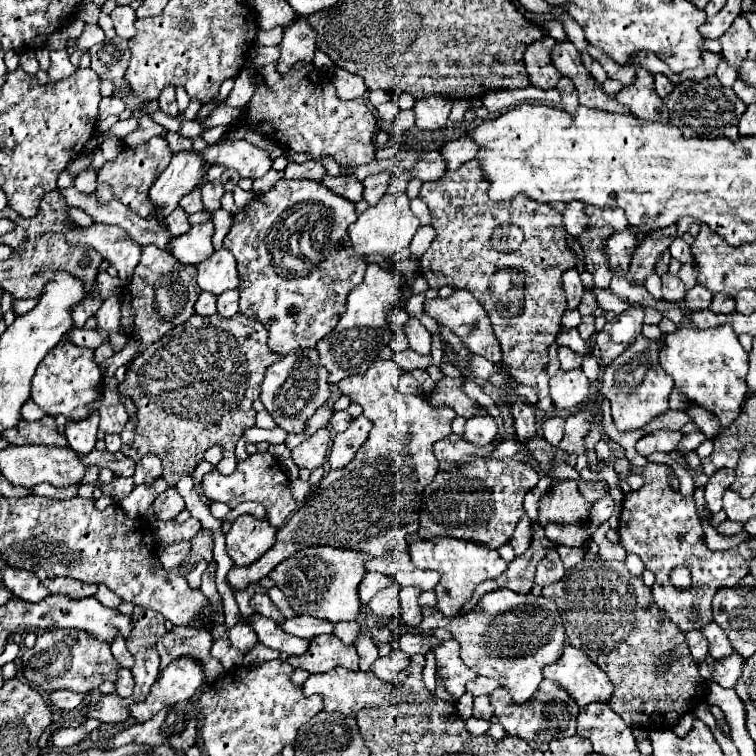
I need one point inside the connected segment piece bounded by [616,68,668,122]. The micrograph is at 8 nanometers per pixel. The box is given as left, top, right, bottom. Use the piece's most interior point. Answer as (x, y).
(641, 98)

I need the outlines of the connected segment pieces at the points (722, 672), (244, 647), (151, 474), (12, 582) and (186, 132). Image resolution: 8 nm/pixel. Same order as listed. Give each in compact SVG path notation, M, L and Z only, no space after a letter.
M732 654L730 658L722 658L714 662L714 682L718 682L722 688L734 688L738 684L738 678L742 674L744 658L738 654Z
M236 624L230 634L228 634L228 640L230 644L240 650L242 654L248 654L256 644L258 644L258 638L256 638L256 632L248 626L248 624Z
M144 454L138 462L136 462L136 470L134 470L134 482L136 484L146 484L152 482L154 478L158 478L162 474L162 462L156 458L156 454Z
M16 568L2 570L2 586L24 602L40 602L48 596L48 590L40 584L40 580L26 570Z
M178 116L180 118L180 134L186 136L186 138L194 138L194 136L200 136L202 134L202 126L198 120L186 120L184 116Z

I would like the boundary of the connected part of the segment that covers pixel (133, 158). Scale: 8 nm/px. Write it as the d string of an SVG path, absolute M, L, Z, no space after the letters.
M152 138L146 144L140 144L134 148L124 146L120 150L120 154L114 158L114 162L106 162L98 170L98 180L110 184L114 190L114 196L122 204L126 204L130 210L134 210L140 218L148 218L150 202L146 202L146 194L148 194L150 186L156 182L158 174L162 174L162 170L166 170L166 166L170 164L170 158L172 158L172 152L164 138Z

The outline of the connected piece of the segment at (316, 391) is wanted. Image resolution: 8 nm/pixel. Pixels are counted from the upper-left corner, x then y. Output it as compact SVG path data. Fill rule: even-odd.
M316 348L294 350L294 354L278 354L280 360L266 368L260 400L274 422L288 434L302 434L310 416L330 398L328 370L320 364Z

